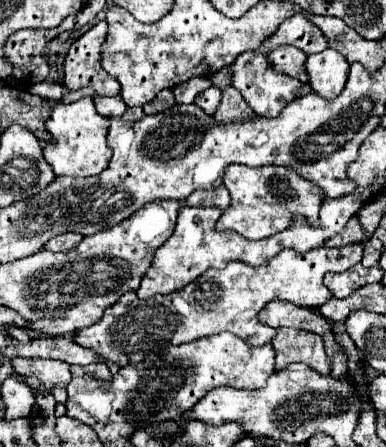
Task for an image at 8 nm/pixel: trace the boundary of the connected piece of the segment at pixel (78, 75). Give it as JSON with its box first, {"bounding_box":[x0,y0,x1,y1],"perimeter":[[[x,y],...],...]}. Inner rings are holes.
{"bounding_box":[63,21,121,95],"perimeter":[[[99,21],[79,39],[75,39],[67,51],[63,71],[65,87],[69,91],[79,91],[91,87],[97,95],[117,95],[121,85],[101,67],[101,45],[105,43],[107,21]]]}

